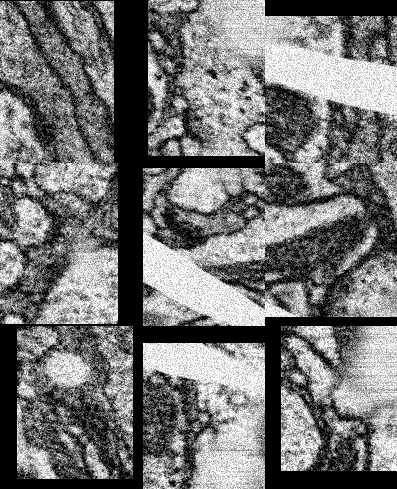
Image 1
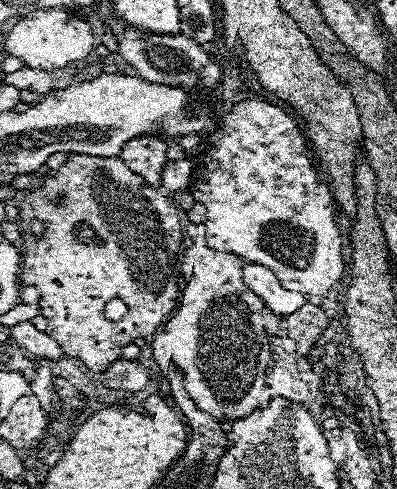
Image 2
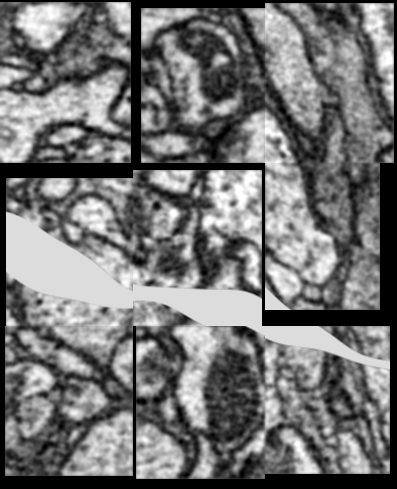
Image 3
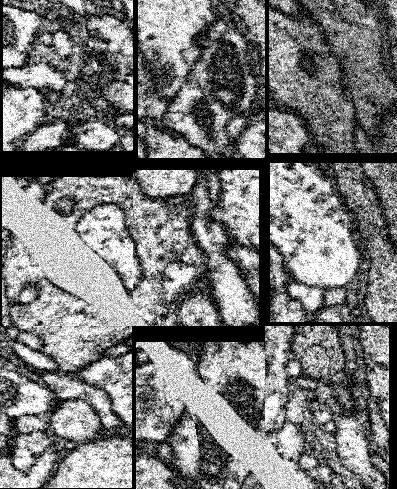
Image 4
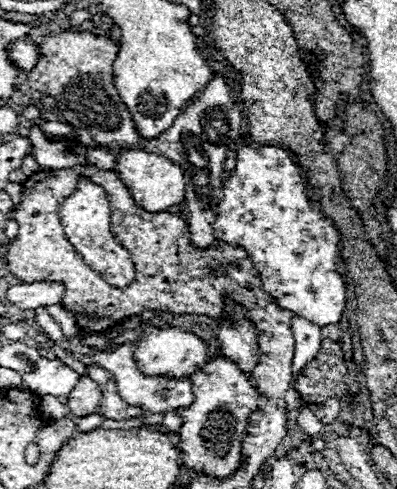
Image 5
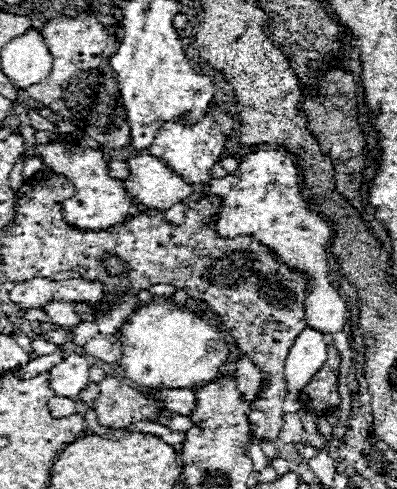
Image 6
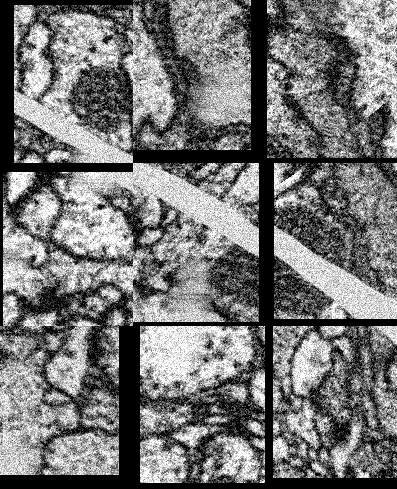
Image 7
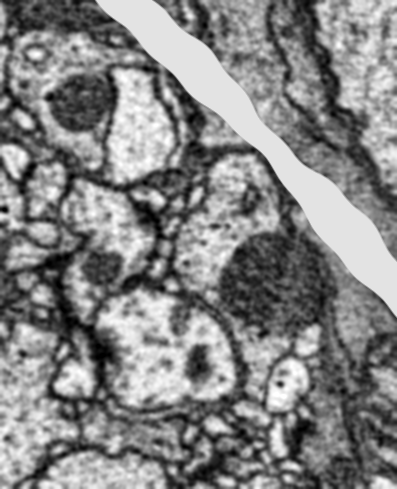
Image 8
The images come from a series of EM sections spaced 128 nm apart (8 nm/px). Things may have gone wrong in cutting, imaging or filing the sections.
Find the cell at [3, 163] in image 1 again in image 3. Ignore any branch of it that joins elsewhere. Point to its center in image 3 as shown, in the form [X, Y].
[53, 353]

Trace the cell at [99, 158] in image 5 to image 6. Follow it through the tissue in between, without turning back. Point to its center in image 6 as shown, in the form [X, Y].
[118, 170]

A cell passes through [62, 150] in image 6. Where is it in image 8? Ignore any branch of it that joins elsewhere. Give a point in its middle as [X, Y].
[120, 235]

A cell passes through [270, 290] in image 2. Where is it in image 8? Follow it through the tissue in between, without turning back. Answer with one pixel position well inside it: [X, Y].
[290, 381]

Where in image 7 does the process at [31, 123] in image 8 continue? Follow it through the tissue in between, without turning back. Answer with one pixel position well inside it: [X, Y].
[37, 68]

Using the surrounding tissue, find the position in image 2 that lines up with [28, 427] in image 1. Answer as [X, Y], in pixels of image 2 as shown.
[284, 416]

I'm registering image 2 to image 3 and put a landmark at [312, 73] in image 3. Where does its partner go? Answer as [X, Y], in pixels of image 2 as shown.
[321, 76]

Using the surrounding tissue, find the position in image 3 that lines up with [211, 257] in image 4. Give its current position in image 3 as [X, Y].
[227, 260]

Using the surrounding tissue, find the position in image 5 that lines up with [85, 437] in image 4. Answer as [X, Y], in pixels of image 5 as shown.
[92, 418]

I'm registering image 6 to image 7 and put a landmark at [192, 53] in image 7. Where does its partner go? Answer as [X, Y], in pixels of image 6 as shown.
[210, 70]

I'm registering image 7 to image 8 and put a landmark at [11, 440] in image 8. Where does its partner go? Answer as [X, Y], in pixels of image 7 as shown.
[17, 418]

